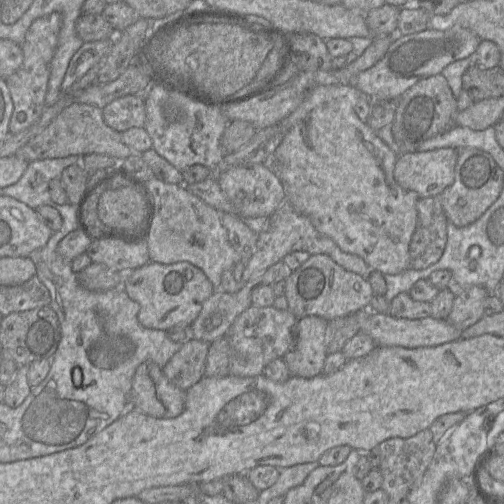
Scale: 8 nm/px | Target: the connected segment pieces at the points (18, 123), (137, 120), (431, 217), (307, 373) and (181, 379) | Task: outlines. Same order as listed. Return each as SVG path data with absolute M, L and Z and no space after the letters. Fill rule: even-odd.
M52 12L37 18L29 27L24 41L20 45L23 52L23 63L17 71L6 78L14 106L9 123L10 134L25 130L35 123L43 112L50 77L51 60L57 48L62 22L63 16L59 12Z
M142 95L116 98L106 105L102 112L105 123L118 132L145 125L146 109Z
M439 196L419 198L417 223L409 254L410 268L421 270L436 263L447 242L447 218Z
M318 316L298 319L294 346L283 356L291 376L313 378L322 374L328 355L327 328L328 321Z
M189 336L162 368L165 377L183 391L197 384L204 377L210 344Z

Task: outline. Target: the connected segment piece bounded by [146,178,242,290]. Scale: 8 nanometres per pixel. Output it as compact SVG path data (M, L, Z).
M153 178L146 186L154 202L154 218L147 238L150 262L188 262L201 269L215 290L220 290L223 272L242 261L228 240L221 213L189 192L184 184L168 184Z

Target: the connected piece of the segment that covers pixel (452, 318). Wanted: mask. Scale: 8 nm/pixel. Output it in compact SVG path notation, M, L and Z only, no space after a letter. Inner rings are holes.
M480 286L457 291L446 320L460 330L474 325L484 317L484 302L489 292Z

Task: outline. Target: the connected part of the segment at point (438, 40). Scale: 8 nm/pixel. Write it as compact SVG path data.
M452 27L448 30L427 29L409 35L395 35L386 54L375 65L360 72L351 84L371 101L396 101L418 81L441 74L449 64L474 55L479 37L470 29Z

